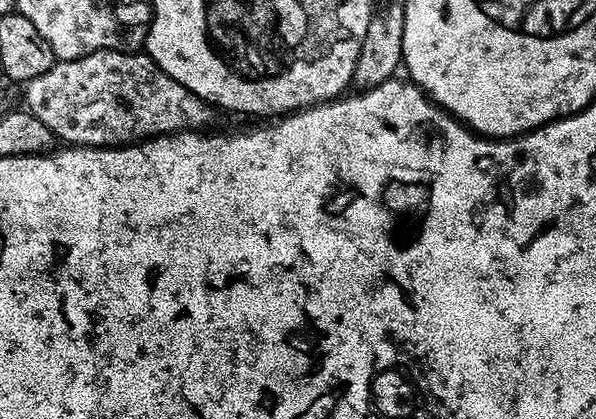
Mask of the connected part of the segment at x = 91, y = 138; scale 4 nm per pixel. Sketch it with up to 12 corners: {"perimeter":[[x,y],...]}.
{"perimeter":[[144,51],[57,61],[22,97],[61,142],[200,131],[208,102]]}

